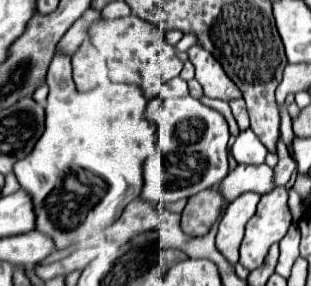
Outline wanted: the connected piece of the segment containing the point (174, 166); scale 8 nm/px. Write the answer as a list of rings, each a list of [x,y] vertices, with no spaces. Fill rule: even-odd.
[[[172,78],[162,86],[160,94],[148,102],[146,118],[158,126],[158,150],[164,168],[164,188],[142,190],[140,196],[144,200],[154,204],[176,202],[224,180],[228,174],[228,122],[218,110],[208,108],[200,100],[192,98],[182,78]]]

